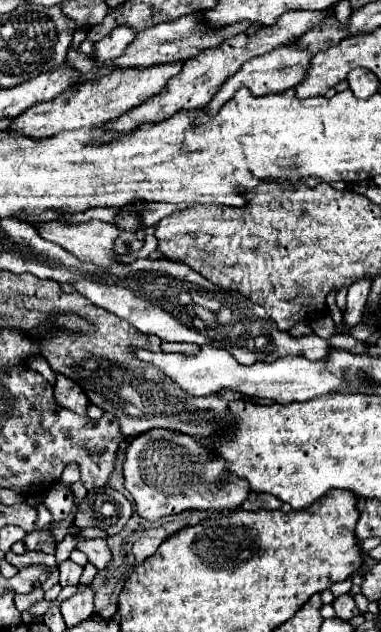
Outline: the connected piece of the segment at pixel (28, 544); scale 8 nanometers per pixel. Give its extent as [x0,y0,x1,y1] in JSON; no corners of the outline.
[23,531,55,553]

